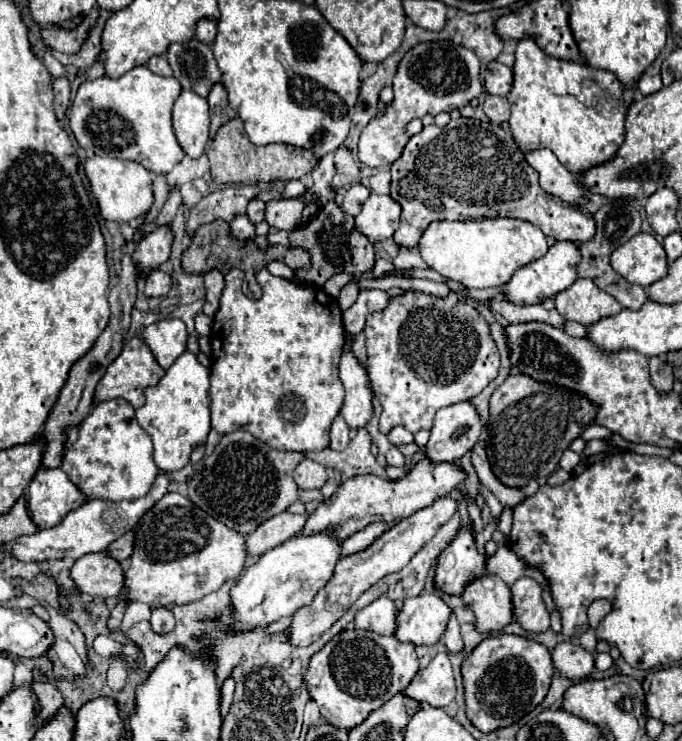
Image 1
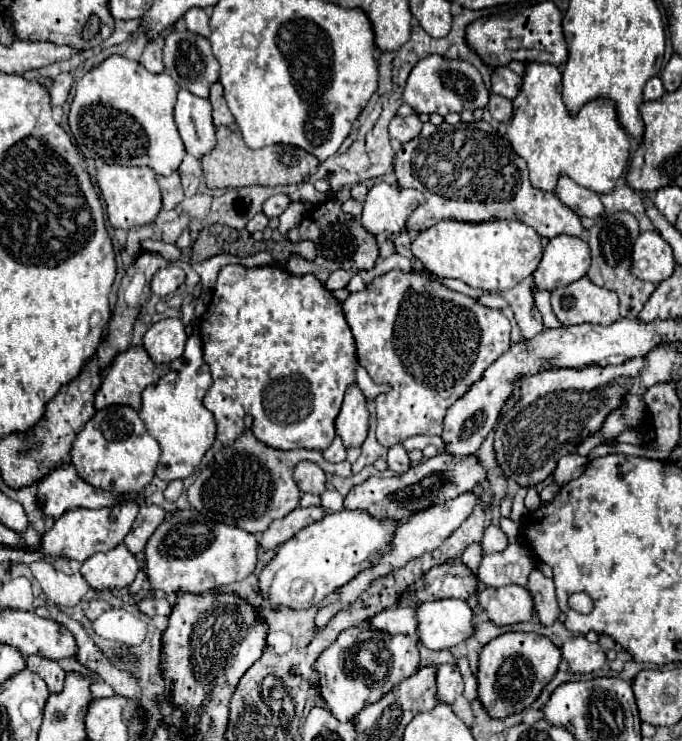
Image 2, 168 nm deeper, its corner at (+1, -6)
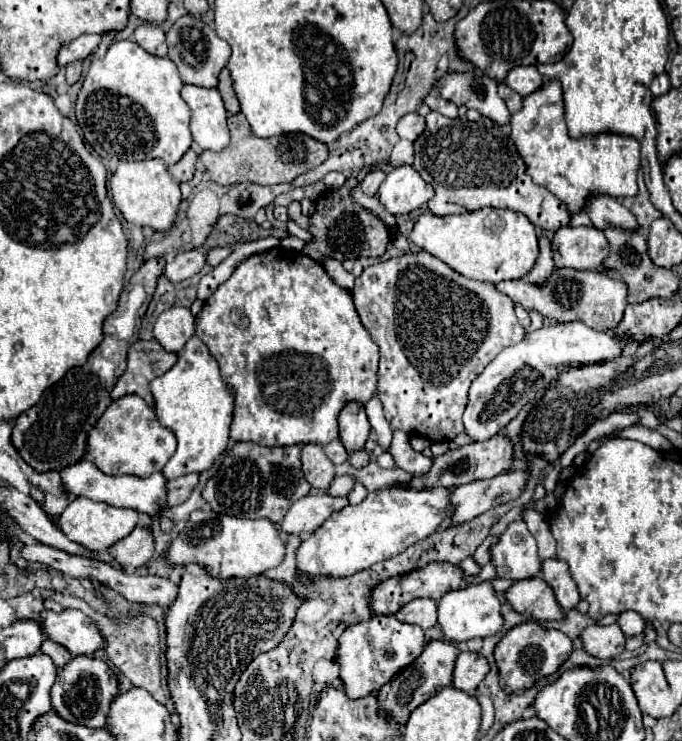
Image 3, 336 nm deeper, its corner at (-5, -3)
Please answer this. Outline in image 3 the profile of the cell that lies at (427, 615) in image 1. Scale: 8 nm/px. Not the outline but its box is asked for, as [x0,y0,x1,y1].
[437,581,503,641]

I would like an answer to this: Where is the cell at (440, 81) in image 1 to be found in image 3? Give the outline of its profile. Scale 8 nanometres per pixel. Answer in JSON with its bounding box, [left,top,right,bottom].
[437,69,511,125]

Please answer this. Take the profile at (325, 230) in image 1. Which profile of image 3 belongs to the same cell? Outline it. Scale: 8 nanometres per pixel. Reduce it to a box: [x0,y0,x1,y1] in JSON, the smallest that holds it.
[305,177,389,261]

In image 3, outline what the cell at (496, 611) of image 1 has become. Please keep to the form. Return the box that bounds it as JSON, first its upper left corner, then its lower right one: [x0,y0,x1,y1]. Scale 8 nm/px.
[505,577,565,621]

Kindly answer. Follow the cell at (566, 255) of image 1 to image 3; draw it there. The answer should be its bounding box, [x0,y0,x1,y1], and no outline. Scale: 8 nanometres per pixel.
[553,227,609,269]

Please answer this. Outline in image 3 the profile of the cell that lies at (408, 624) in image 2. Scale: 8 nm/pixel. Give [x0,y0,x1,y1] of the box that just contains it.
[395,599,437,629]

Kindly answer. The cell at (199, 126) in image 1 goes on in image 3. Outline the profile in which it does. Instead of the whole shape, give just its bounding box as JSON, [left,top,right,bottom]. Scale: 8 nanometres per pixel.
[181,85,229,151]

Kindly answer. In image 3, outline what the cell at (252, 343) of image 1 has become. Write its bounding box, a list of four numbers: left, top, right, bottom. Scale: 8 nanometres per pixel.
[195,247,379,447]

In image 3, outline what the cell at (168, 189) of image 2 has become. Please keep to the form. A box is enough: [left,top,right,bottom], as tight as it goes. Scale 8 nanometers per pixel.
[169,149,197,183]

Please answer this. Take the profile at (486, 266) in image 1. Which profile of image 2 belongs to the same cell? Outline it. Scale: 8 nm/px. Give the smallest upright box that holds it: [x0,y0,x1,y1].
[411,220,541,292]

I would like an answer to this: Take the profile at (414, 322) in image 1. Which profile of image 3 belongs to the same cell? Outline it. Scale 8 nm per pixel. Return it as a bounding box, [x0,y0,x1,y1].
[353,251,525,443]

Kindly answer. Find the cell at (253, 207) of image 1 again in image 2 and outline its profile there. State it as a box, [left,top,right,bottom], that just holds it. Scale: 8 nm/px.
[263,194,289,218]

